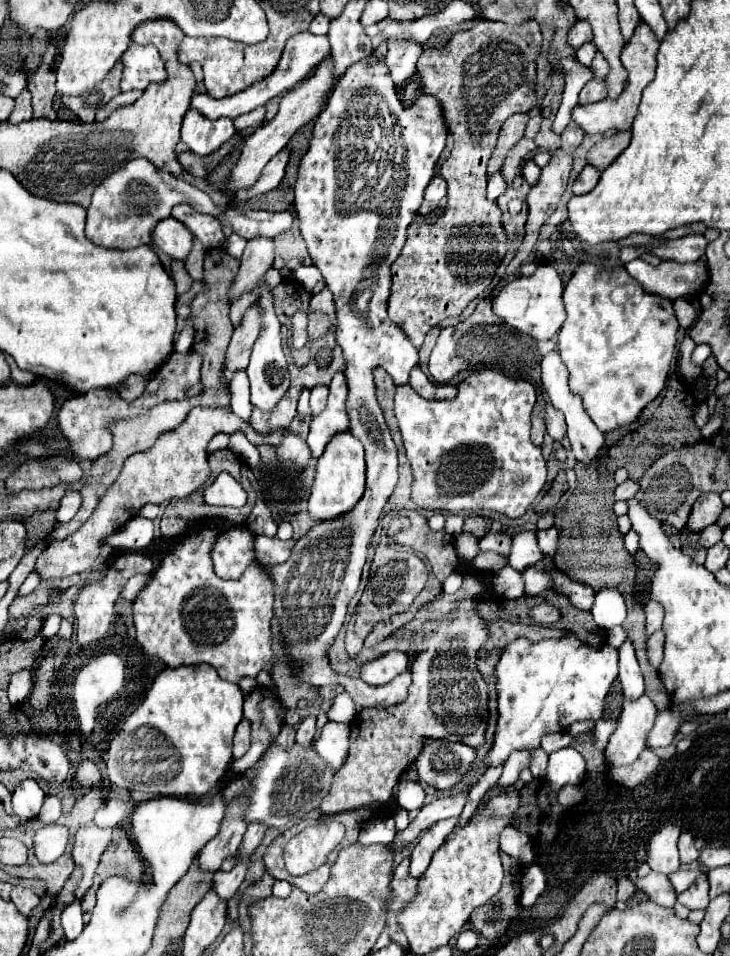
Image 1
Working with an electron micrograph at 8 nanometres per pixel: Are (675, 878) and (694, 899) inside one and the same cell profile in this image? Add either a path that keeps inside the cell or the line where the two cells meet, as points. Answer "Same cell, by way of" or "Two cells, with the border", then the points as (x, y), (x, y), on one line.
Two cells, with the border (678, 896), (681, 895), (683, 891), (686, 891), (698, 878), (702, 876), (702, 874), (705, 871)

